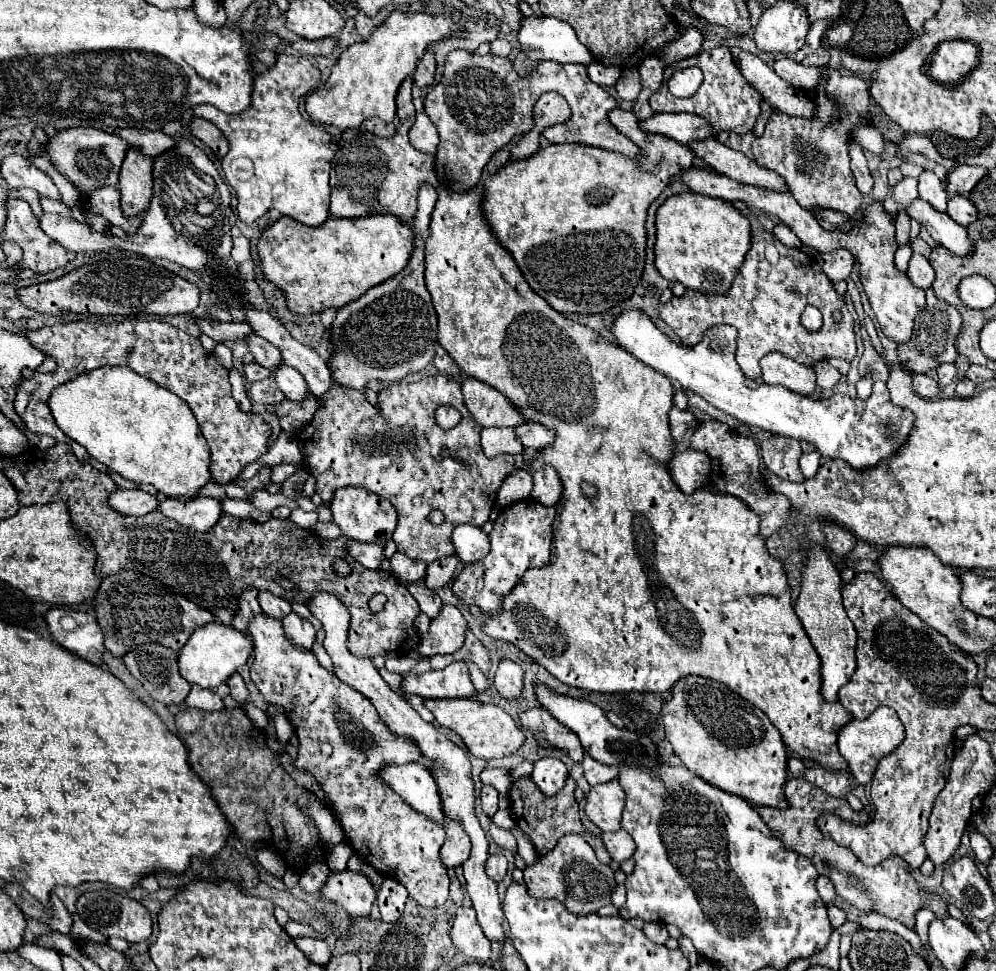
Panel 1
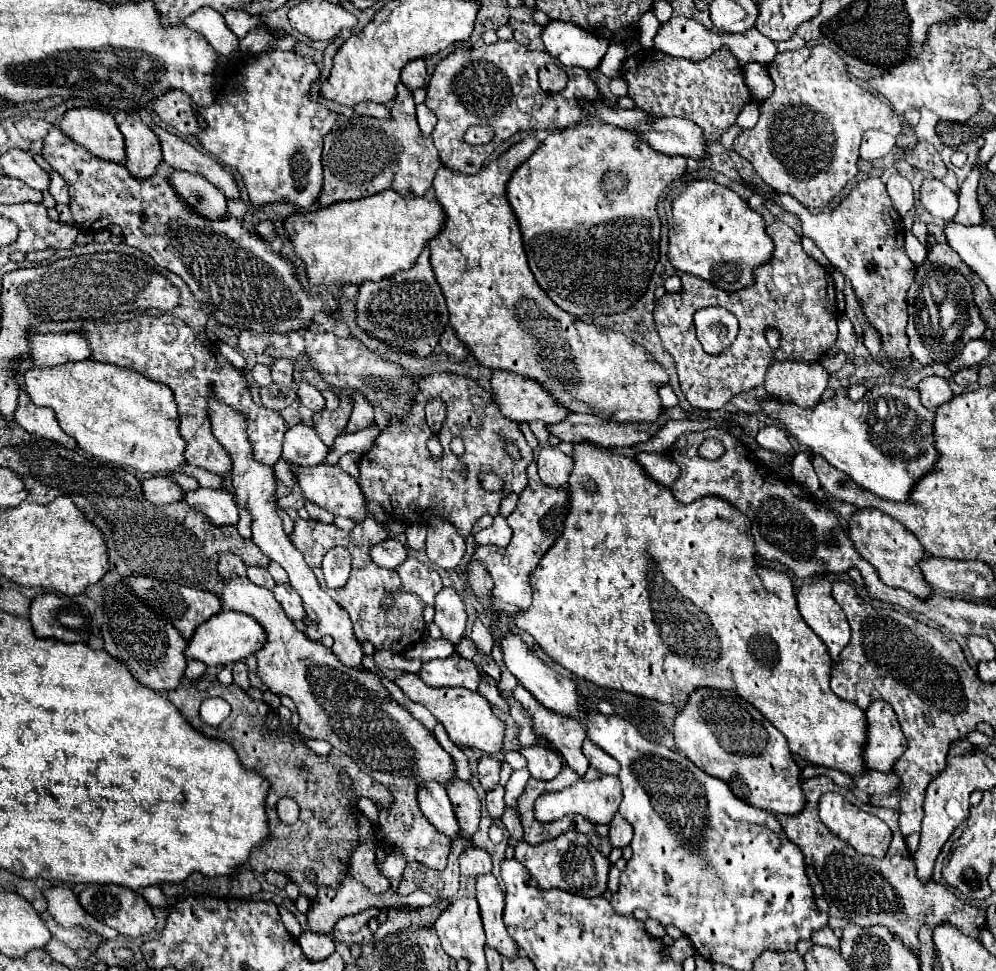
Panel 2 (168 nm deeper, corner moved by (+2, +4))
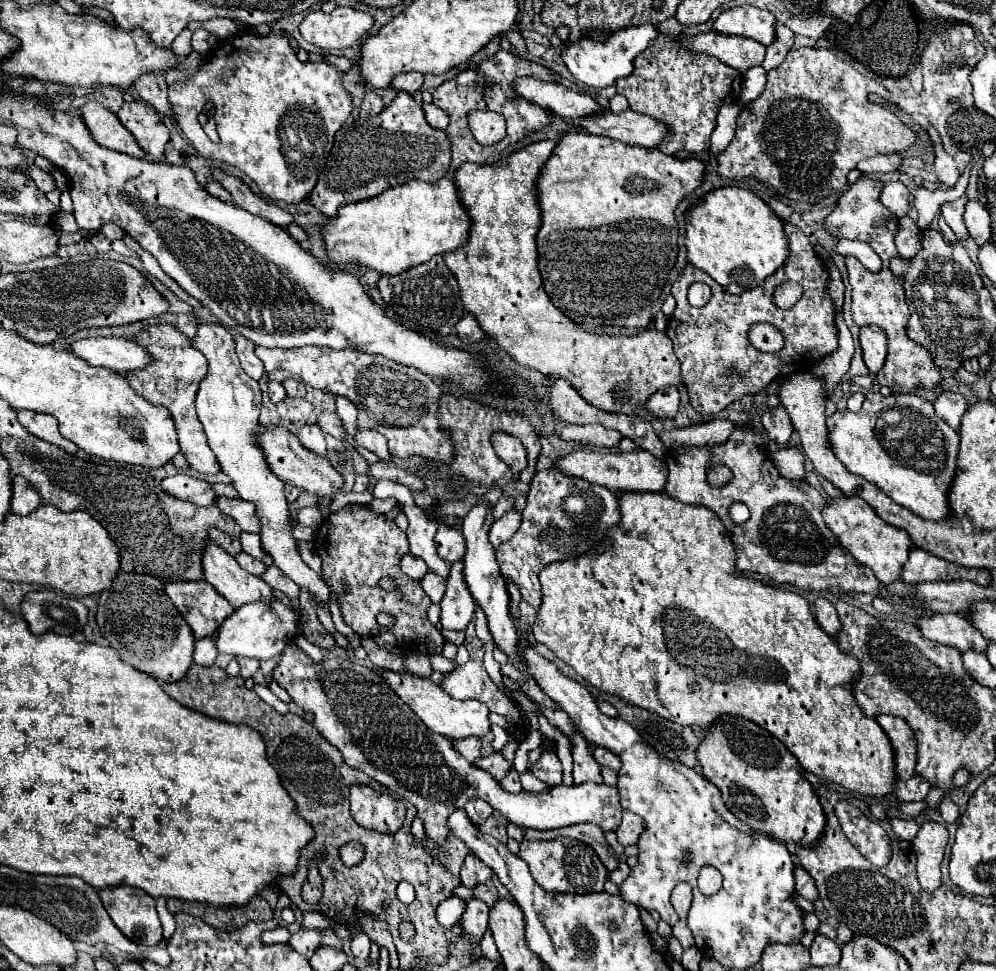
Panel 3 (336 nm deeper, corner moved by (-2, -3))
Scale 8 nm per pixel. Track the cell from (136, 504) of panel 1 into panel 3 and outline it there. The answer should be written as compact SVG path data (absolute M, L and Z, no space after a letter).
M176 474L162 480L162 490L176 500L194 502L196 506L210 506L214 504L214 498L216 498L208 482L192 478L188 474Z

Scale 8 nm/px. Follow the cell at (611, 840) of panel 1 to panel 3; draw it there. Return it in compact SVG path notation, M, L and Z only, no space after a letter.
M624 812L622 816L622 822L620 826L616 828L616 838L622 846L630 846L630 844L636 844L638 842L638 836L642 832L644 824L638 816L632 816L632 812Z

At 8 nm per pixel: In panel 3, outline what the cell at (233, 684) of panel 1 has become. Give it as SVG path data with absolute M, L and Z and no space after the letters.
M238 658L238 664L240 664L240 676L244 680L252 678L254 672L258 670L258 660L256 658Z

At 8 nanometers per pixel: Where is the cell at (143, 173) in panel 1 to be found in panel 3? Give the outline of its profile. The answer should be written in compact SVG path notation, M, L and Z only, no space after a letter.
M142 100L124 102L122 110L118 112L118 120L154 162L160 162L164 158L168 128L150 104L144 104Z

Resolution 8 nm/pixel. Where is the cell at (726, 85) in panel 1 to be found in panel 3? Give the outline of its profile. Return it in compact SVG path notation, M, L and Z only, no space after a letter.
M662 34L654 44L634 58L632 76L620 78L616 82L618 94L626 96L630 108L640 114L648 114L662 122L668 122L672 138L668 138L660 150L666 154L708 154L710 136L716 128L718 110L730 102L736 104L740 98L742 74L734 68L712 60L710 56L692 56L684 48L674 44L674 36Z

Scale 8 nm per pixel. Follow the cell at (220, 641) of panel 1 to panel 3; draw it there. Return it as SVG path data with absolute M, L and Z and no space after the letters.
M244 604L234 614L230 614L222 626L216 632L216 650L220 654L230 654L236 658L256 658L256 660L268 660L278 656L288 638L294 638L300 632L298 622L298 610L292 610L282 604L282 612L268 608L268 604Z

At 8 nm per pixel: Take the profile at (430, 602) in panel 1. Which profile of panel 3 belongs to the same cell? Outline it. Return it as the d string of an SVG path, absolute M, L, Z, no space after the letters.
M428 570L428 572L426 572L426 576L420 580L420 584L422 584L424 592L430 596L432 604L438 604L438 602L442 600L444 590L446 590L446 580L444 580L442 576L438 576L436 572Z

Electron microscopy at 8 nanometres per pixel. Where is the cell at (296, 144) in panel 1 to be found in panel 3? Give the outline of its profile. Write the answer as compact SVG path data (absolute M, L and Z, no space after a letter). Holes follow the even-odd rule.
M248 32L220 40L210 62L202 66L194 78L176 82L168 88L168 100L172 104L172 112L176 114L176 124L204 158L228 162L240 168L256 182L266 200L286 204L300 204L310 196L326 164L328 152L332 150L334 134L342 128L344 120L352 112L350 96L342 88L336 68L322 60L300 62L288 38L258 36ZM204 104L214 104L216 108L214 120L220 136L218 144L210 142L198 122L198 114L202 112Z

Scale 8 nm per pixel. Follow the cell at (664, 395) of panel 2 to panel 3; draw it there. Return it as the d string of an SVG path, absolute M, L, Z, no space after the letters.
M662 388L656 394L648 398L648 412L652 412L658 418L674 418L678 412L680 394L676 388Z

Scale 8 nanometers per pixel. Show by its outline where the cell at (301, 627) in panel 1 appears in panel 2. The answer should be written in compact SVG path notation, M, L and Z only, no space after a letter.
M276 583L276 587L272 589L276 601L282 605L282 609L286 611L286 615L290 619L304 619L306 617L306 611L302 607L302 601L300 601L300 595L288 585L288 583Z

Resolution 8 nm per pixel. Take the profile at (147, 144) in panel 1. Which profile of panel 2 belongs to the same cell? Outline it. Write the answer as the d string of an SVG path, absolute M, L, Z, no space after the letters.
M152 125L152 129L160 137L164 161L168 165L172 165L174 169L184 169L184 171L198 173L198 175L206 177L228 199L238 199L240 197L240 189L234 181L234 175L230 171L226 171L218 161L214 161L206 153L192 147L186 139L182 139L178 135L172 135L164 129L160 129L158 125Z

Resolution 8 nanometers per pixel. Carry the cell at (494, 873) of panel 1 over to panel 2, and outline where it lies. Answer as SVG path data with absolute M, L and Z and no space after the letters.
M468 845L460 853L460 873L462 877L478 877L492 871L492 857L488 851Z

